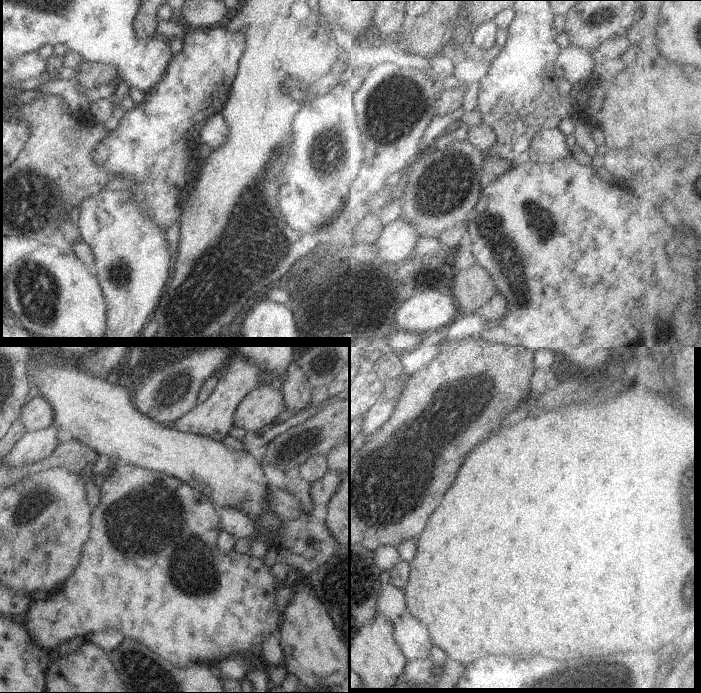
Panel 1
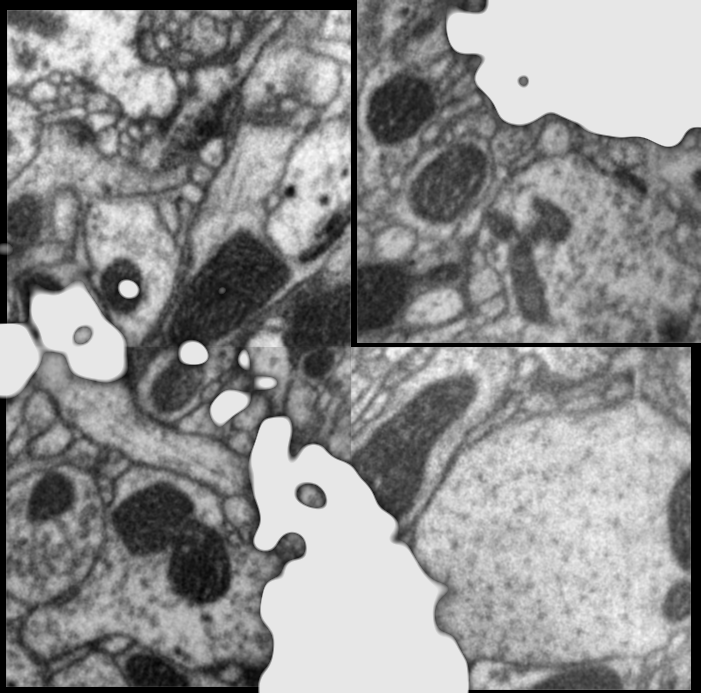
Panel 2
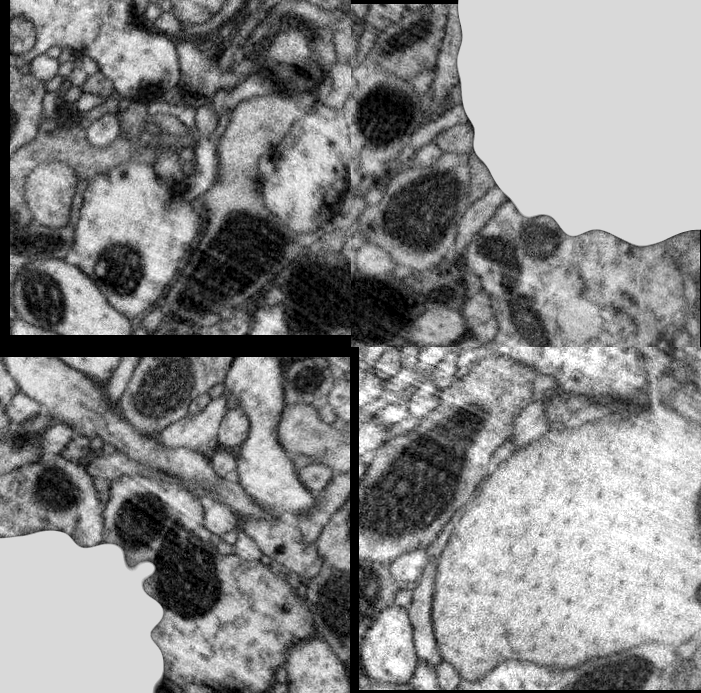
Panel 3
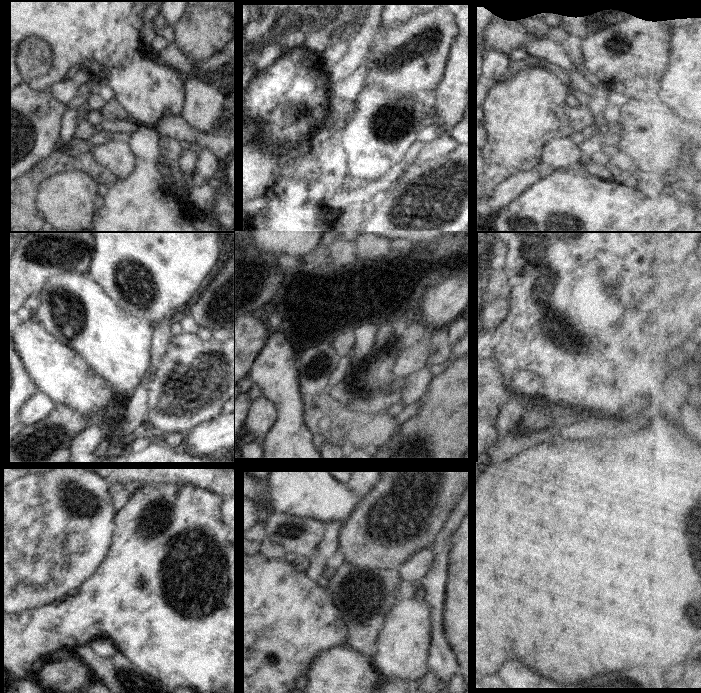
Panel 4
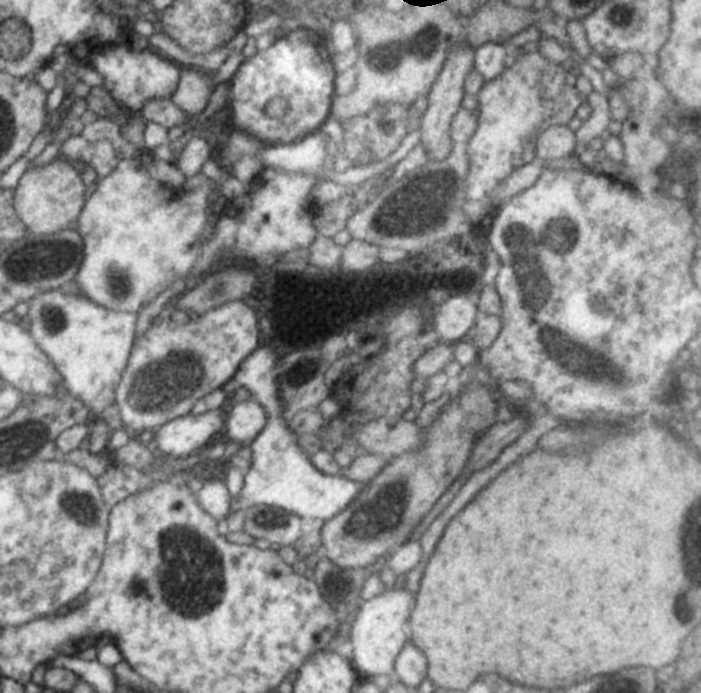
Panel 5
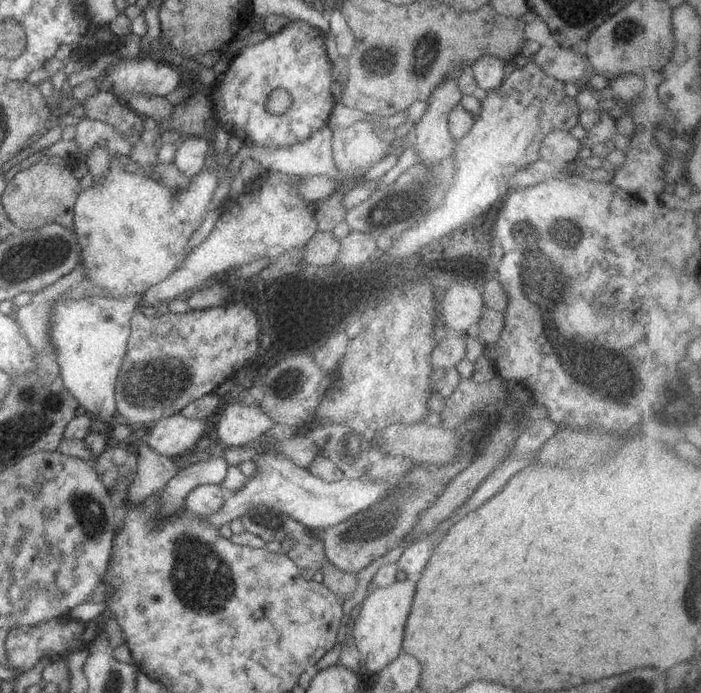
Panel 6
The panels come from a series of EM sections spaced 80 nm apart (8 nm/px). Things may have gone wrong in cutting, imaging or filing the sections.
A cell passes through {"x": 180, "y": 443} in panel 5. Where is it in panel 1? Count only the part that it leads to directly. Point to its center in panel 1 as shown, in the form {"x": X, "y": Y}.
{"x": 215, "y": 418}

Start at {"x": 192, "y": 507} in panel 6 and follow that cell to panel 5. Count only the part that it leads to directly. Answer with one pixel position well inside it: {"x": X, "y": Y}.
{"x": 215, "y": 499}

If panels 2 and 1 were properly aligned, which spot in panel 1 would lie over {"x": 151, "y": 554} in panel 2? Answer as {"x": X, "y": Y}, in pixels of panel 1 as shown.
{"x": 141, "y": 556}

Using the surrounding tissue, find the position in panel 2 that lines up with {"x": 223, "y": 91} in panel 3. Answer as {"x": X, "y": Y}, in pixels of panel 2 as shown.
{"x": 226, "y": 128}

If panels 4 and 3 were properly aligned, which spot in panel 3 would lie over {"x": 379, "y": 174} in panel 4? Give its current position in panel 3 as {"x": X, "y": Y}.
{"x": 367, "y": 175}

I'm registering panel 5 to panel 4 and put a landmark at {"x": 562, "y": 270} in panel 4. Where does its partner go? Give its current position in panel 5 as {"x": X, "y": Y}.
{"x": 551, "y": 285}

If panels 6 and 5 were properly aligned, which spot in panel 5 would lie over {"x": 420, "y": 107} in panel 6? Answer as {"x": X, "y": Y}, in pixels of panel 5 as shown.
{"x": 422, "y": 109}

